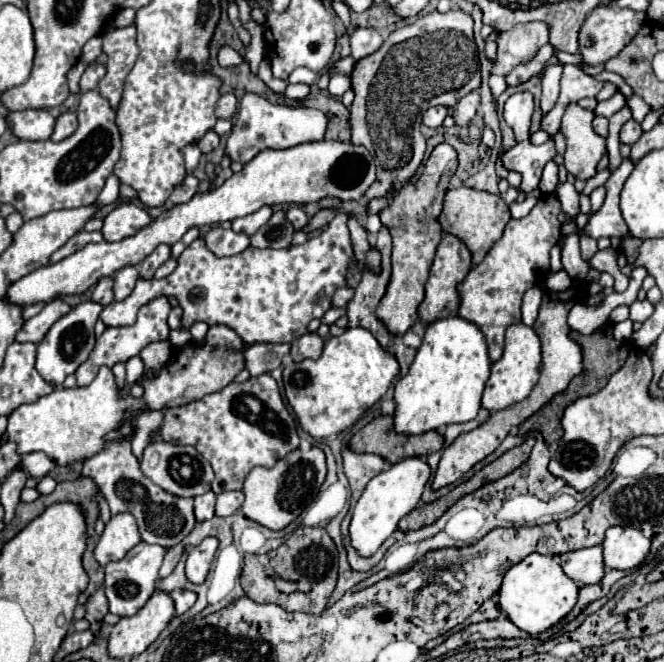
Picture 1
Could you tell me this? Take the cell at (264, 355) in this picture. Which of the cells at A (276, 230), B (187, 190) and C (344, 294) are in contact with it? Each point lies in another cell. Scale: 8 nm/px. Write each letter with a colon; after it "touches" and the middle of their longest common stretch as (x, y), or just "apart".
A: apart
B: apart
C: apart

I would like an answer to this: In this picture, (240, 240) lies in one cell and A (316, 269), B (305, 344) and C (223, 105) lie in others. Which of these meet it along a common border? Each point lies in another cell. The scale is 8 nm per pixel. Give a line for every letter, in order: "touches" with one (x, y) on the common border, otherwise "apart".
A: touches (224, 255)
B: apart
C: apart

